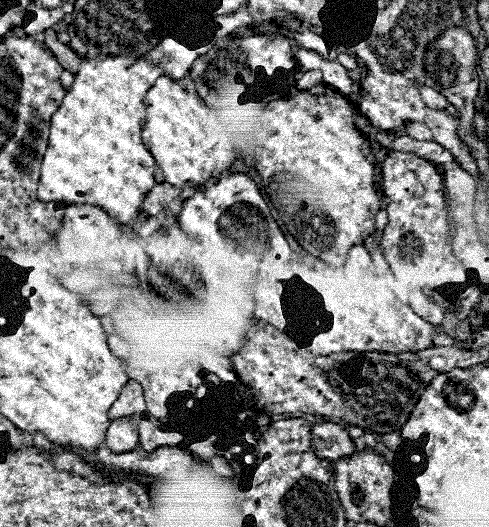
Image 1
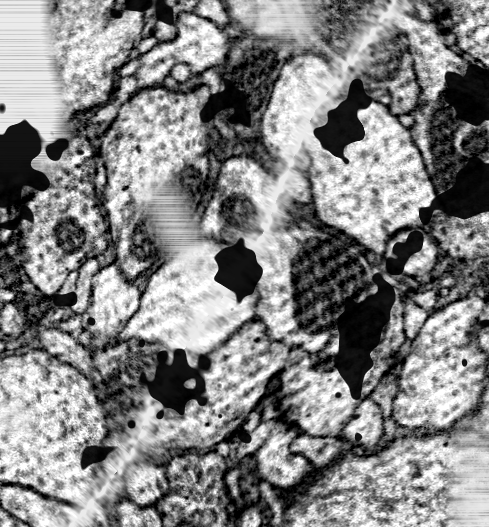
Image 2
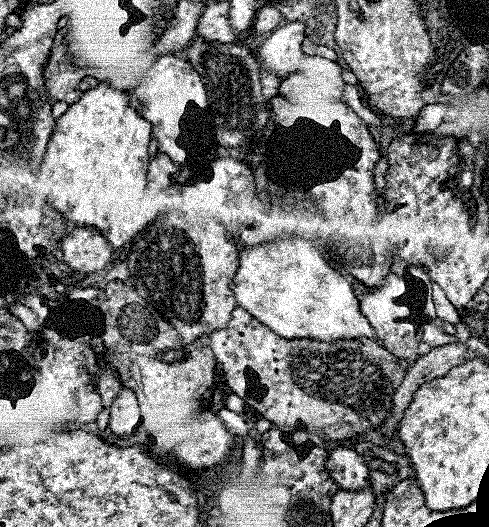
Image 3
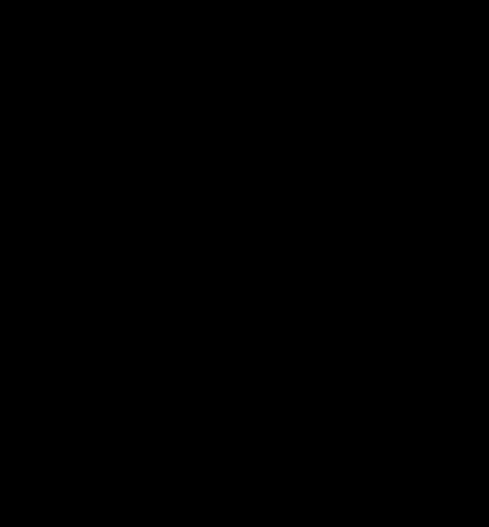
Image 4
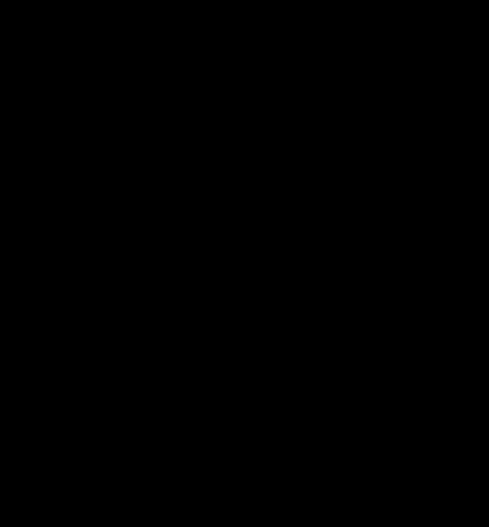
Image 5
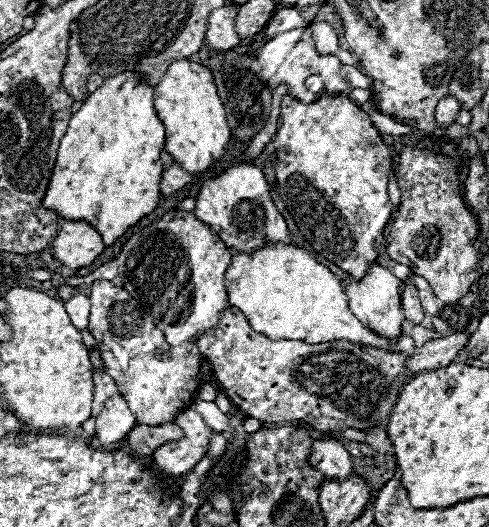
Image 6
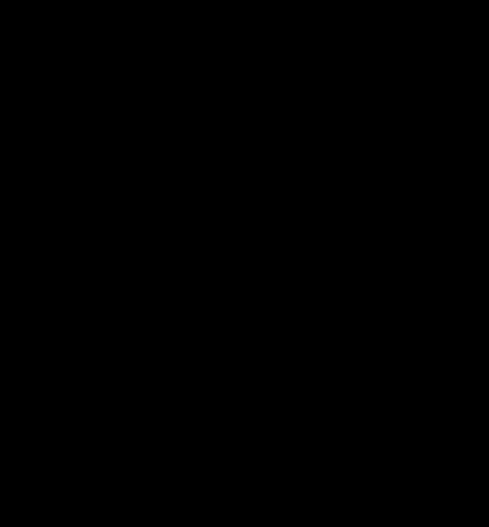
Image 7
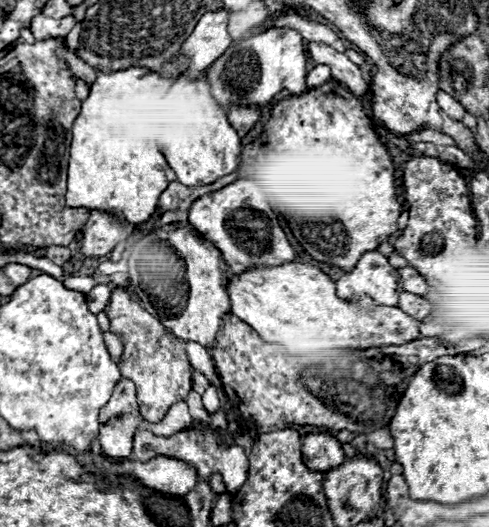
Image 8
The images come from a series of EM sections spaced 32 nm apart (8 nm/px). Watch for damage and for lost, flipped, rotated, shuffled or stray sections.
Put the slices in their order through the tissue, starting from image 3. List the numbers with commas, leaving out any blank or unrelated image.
3, 2, 6, 8, 1

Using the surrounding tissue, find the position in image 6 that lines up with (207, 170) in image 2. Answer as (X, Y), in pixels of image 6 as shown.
(278, 177)

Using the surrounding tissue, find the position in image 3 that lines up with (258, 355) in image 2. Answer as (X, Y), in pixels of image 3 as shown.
(236, 341)

